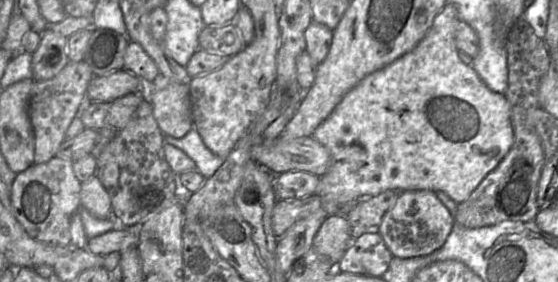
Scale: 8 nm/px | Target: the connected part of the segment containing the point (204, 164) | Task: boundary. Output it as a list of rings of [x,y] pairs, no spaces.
[[[195,127],[181,138],[165,136],[166,143],[175,146],[186,153],[196,164],[198,170],[206,179],[211,177],[224,163],[225,159],[213,153],[203,142]]]

